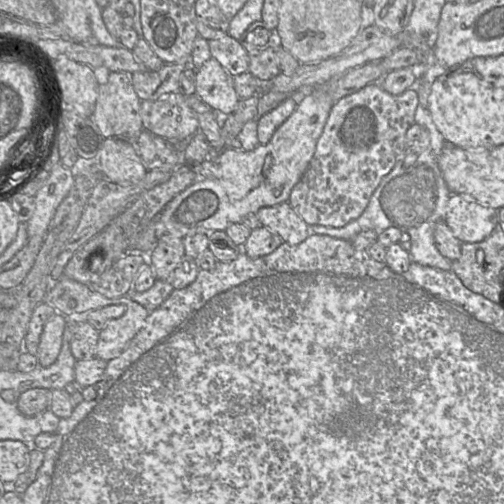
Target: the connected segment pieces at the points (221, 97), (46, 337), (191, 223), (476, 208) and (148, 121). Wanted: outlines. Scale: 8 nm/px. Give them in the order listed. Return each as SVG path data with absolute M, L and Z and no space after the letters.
M214 58L196 70L195 94L219 116L232 115L240 100L233 77Z
M55 312L45 323L41 333L37 357L38 366L48 367L52 365L61 350L63 333L66 325L66 317Z
M299 89L290 97L296 101L297 108L267 144L259 144L252 151L225 148L217 156L220 178L197 179L165 205L159 214L164 233L182 239L196 233L225 231L229 225L242 222L249 213L288 201L293 187L310 164L335 103L325 91L318 89Z
M460 194L448 200L444 221L462 243L481 242L499 224L498 209L493 209Z
M180 91L156 100L141 100L143 129L169 142L186 142L199 131L198 120Z

